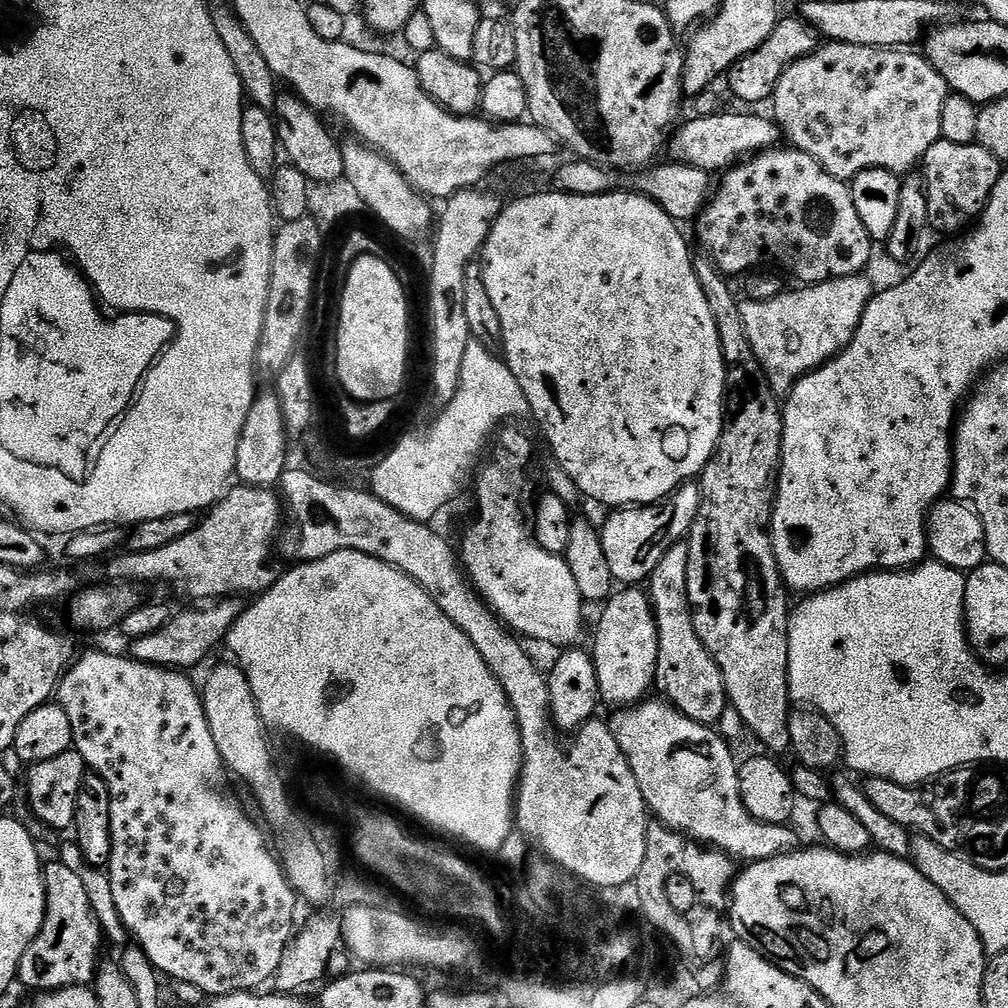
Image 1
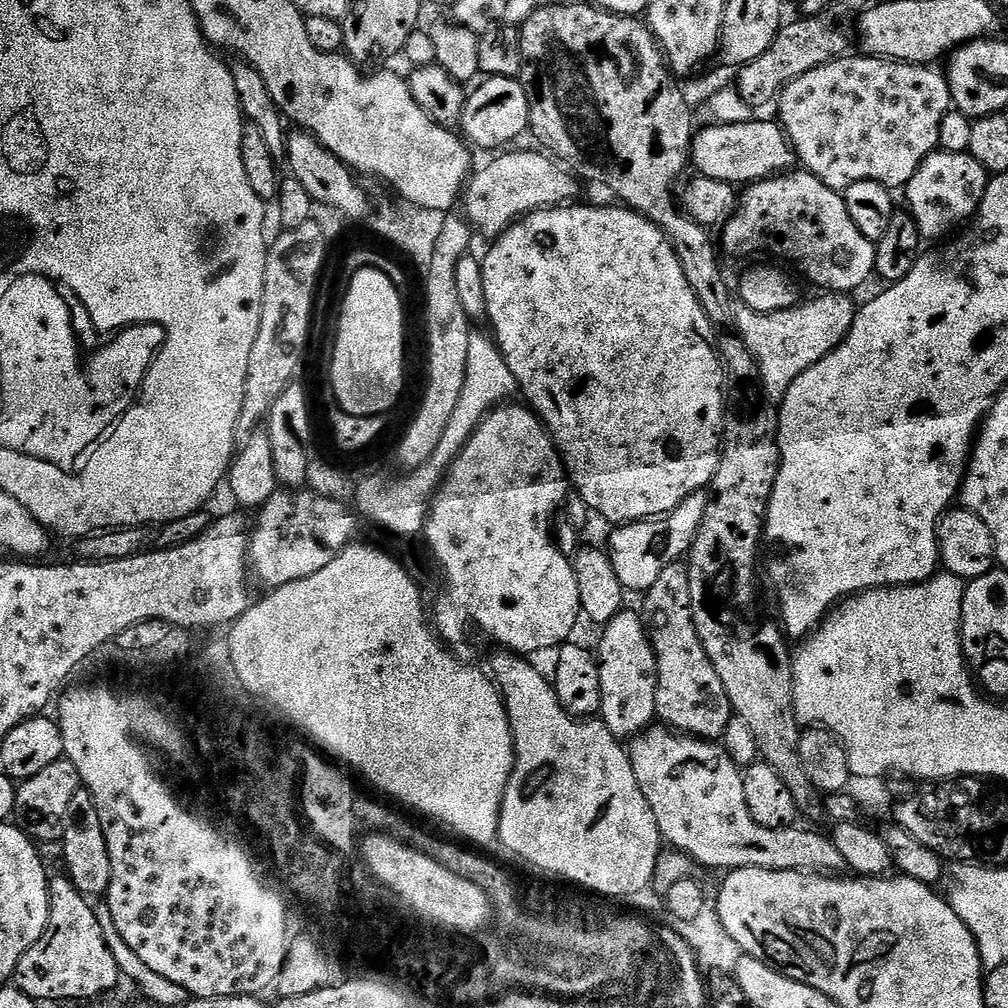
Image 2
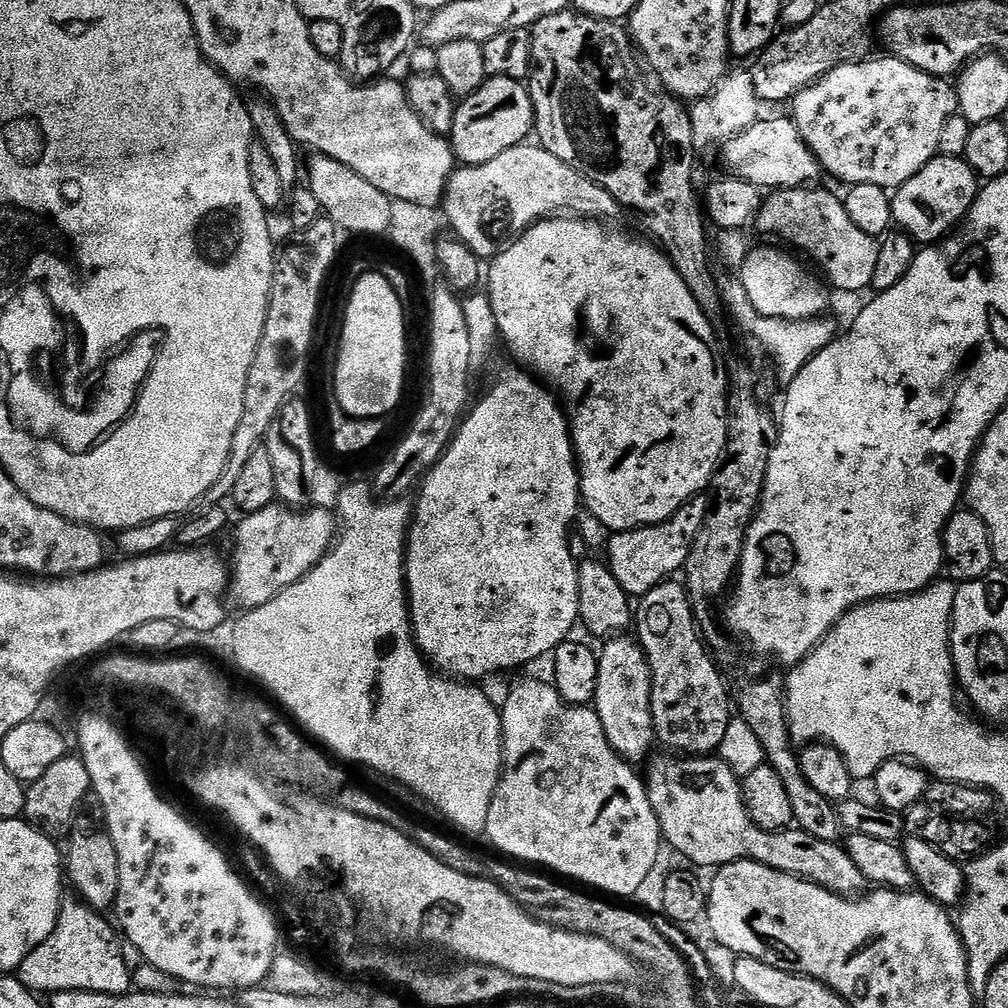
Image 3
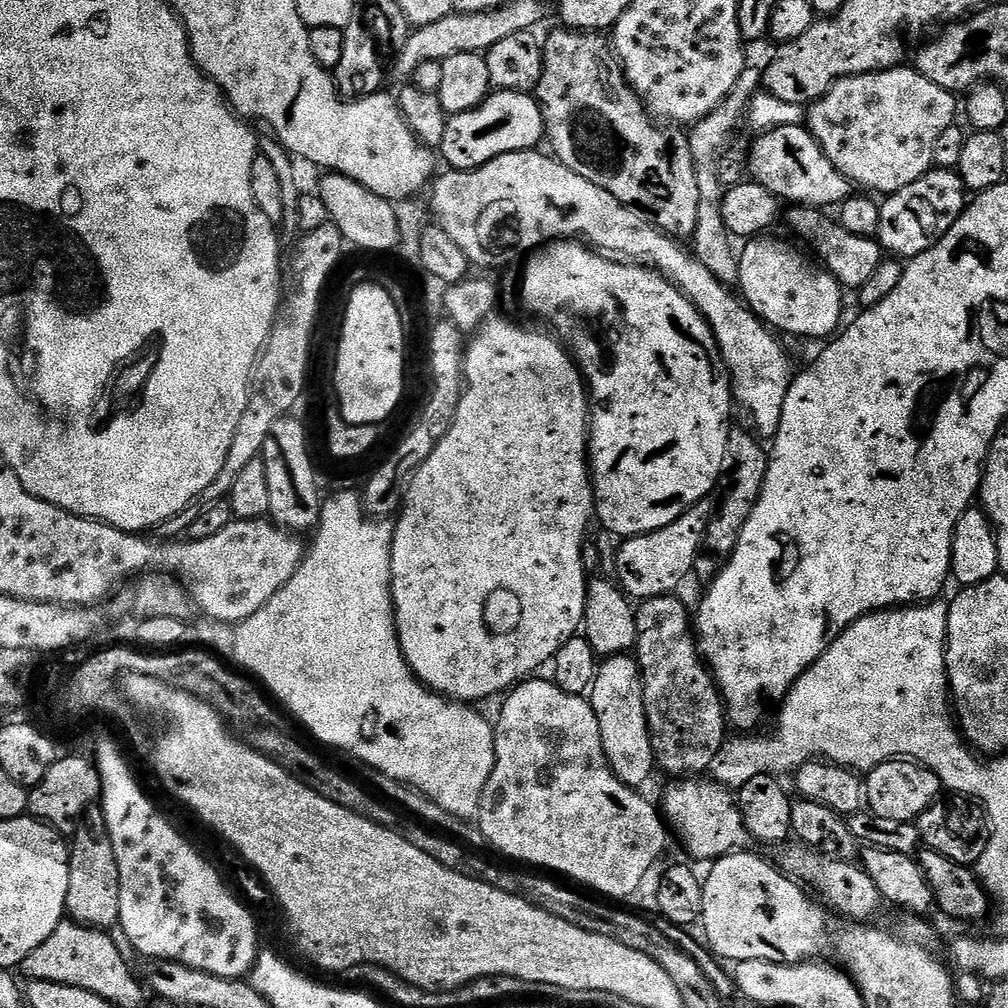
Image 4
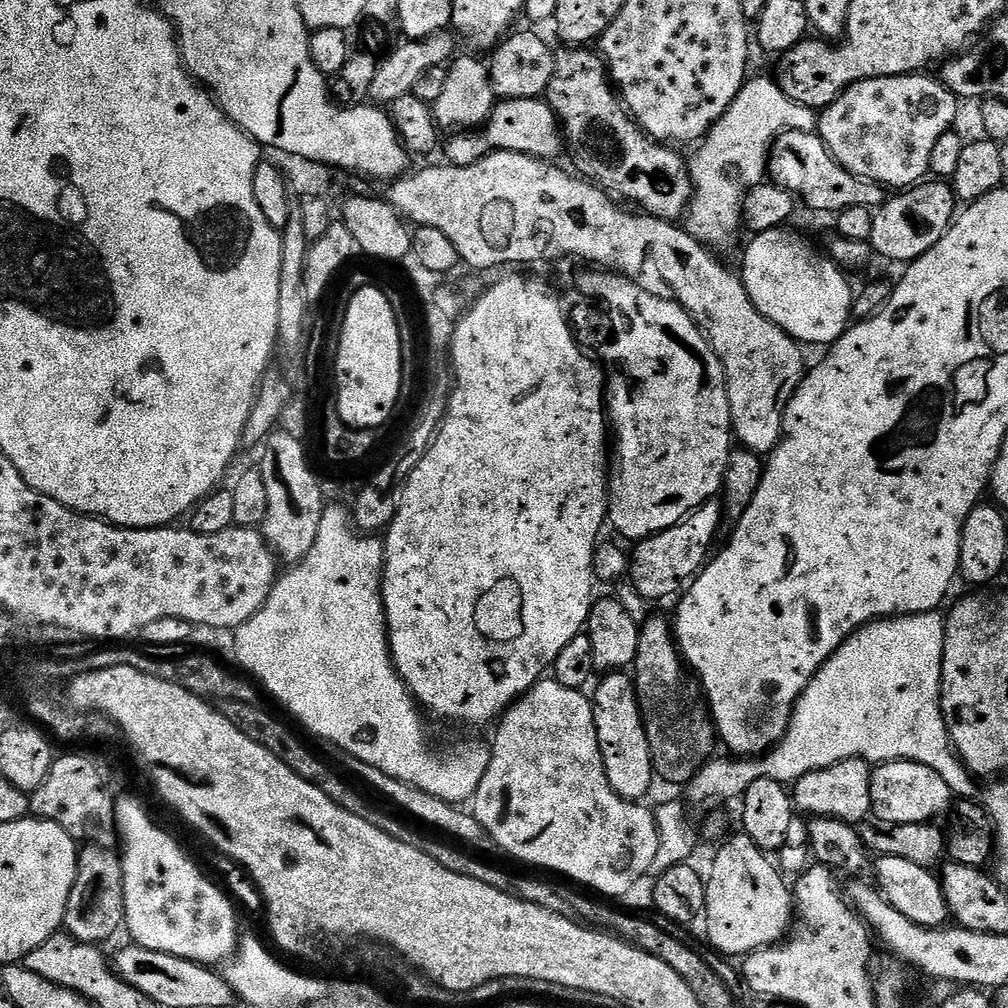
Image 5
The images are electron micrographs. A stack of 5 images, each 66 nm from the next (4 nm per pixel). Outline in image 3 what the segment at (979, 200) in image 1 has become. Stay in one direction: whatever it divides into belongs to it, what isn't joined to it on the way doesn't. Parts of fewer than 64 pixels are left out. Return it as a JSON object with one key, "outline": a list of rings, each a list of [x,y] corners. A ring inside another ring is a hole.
{"outline":[[[937,154],[910,182],[895,189],[892,201],[892,219],[899,231],[912,237],[917,245],[935,244],[947,237],[963,221],[972,209],[972,204],[982,184],[976,171],[963,156],[942,156]]]}

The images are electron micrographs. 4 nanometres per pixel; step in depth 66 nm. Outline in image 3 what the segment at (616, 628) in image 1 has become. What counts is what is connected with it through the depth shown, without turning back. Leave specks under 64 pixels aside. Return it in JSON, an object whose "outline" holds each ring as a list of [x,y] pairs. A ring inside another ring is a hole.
{"outline":[[[617,635],[605,643],[608,645],[604,649],[599,649],[598,690],[594,707],[602,722],[602,730],[606,730],[606,742],[610,742],[610,746],[614,746],[617,754],[629,764],[640,766],[649,759],[648,751],[656,740],[654,719],[651,717],[652,671],[639,639],[629,636]]]}

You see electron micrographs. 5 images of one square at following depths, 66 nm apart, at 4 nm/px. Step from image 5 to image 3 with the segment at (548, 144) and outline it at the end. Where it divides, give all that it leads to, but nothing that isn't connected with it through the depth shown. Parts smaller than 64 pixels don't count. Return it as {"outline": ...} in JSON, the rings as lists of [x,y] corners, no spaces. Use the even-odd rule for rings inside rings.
{"outline":[[[493,76],[477,92],[457,103],[450,143],[461,165],[485,164],[490,158],[498,158],[498,154],[525,143],[533,135],[535,123],[532,93],[527,87],[518,80]]]}

